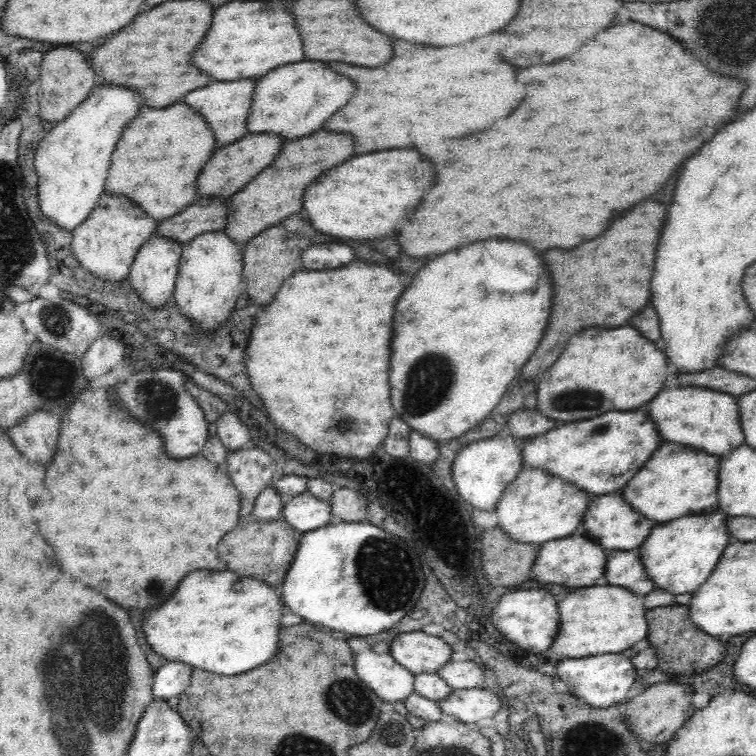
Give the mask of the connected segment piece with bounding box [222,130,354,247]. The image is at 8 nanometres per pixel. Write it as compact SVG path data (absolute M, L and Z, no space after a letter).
M324 130L290 144L285 142L269 167L262 169L240 192L227 198L227 223L222 231L242 247L266 228L300 212L306 187L332 166L346 162L350 156L354 156L350 136L328 134Z

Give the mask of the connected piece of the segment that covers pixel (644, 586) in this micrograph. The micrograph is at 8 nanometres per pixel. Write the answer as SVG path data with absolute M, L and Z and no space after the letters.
M636 549L630 552L608 552L604 578L608 585L626 588L642 598L655 590L654 581L646 576Z

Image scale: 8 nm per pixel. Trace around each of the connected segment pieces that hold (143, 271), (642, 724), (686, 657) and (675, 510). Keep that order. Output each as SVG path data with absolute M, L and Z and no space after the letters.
M154 234L140 248L141 250L136 254L136 258L130 266L127 279L139 299L153 310L158 310L173 296L183 243L169 238L160 238Z
M674 681L647 685L644 692L624 702L624 721L628 729L632 730L646 747L667 743L697 711L692 705L694 693L691 685L682 685Z
M688 605L654 607L646 611L647 639L658 657L657 668L663 672L700 674L716 666L726 652L726 646L717 637L700 630L690 618Z
M663 441L647 464L633 476L619 494L655 524L668 523L682 516L700 516L718 506L719 457L674 441Z

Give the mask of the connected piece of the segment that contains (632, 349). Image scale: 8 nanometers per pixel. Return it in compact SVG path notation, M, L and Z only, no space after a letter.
M630 326L604 330L596 336L572 336L562 356L536 382L536 409L562 422L588 420L608 410L638 409L662 390L666 364L666 354Z

